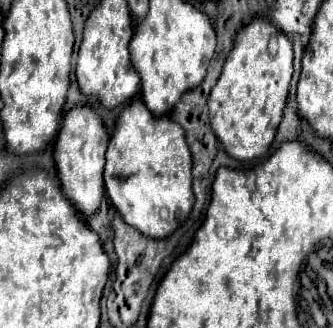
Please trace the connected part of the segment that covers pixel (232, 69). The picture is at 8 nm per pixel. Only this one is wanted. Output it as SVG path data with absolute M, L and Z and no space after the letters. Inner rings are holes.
M254 18L242 24L222 66L222 74L208 98L212 130L230 156L252 160L268 152L282 120L290 78L292 40L266 18Z

